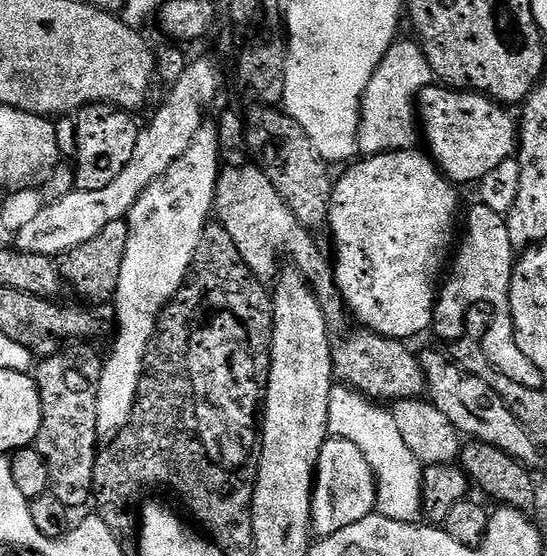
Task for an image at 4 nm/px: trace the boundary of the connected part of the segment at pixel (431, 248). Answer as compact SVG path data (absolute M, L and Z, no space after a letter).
M384 152L350 163L344 169L346 172L336 177L327 225L328 231L333 231L333 244L337 247L333 276L352 319L354 316L362 329L402 342L430 331L439 295L439 277L455 244L453 223L457 220L458 189L441 173L432 155L422 152Z

